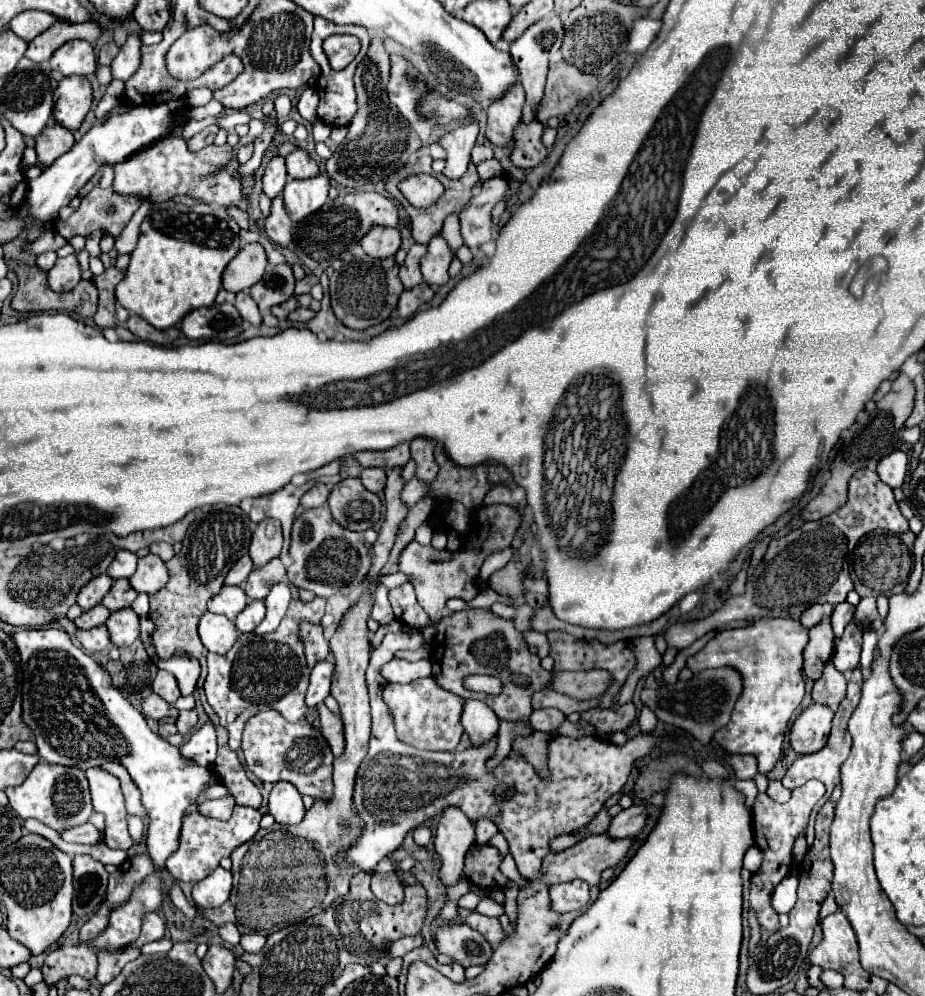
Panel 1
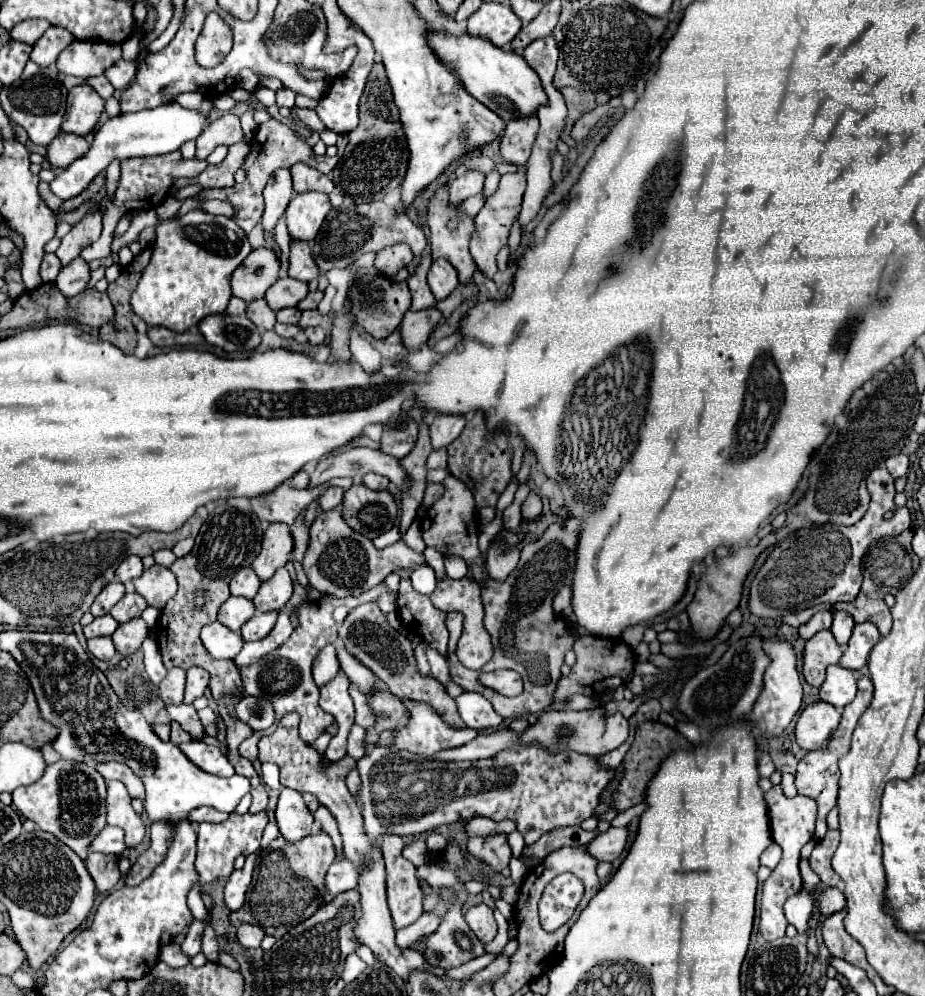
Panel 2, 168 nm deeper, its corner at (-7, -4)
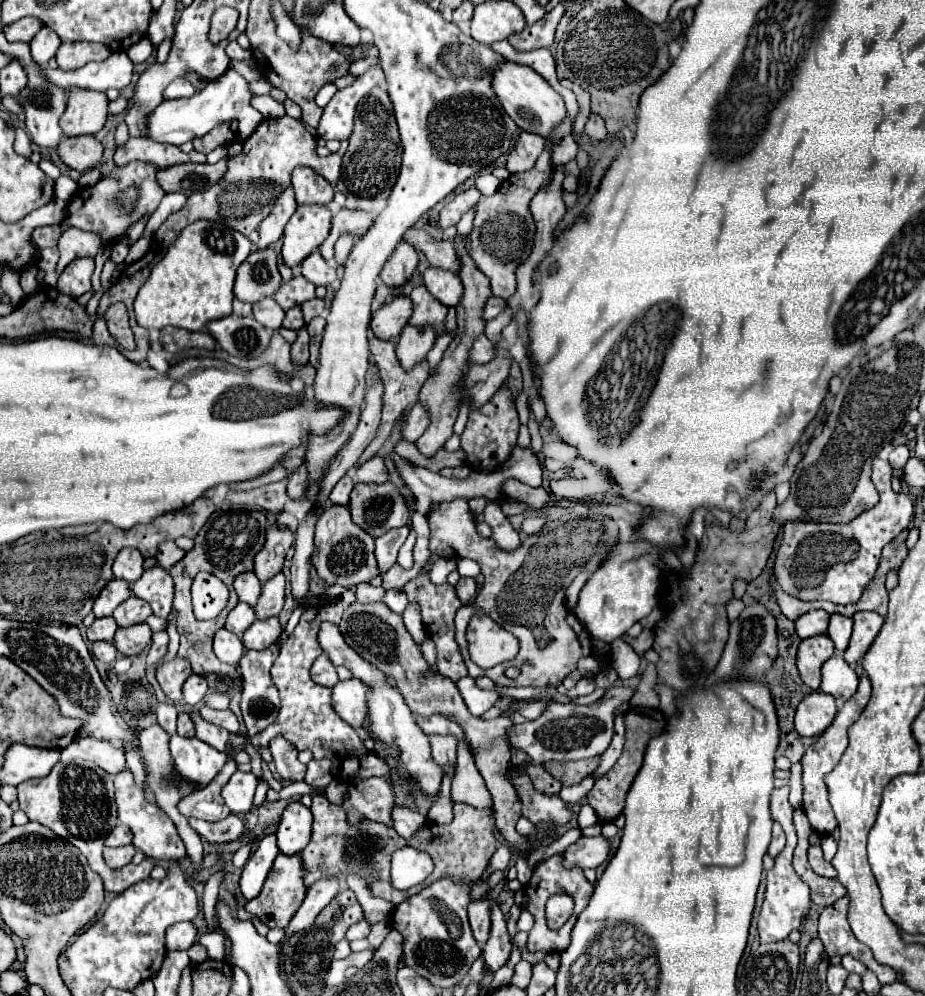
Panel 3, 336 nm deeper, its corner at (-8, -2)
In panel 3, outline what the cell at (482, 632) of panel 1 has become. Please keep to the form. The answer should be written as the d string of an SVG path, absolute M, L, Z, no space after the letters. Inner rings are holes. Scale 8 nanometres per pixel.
M451 500L441 502L439 510L429 514L429 526L431 526L431 542L429 550L435 556L445 558L471 558L479 562L481 574L485 576L485 582L481 590L475 596L473 604L465 604L457 616L455 616L455 628L457 628L457 642L461 646L463 660L467 664L469 676L479 678L487 676L495 684L507 684L507 686L535 686L541 688L545 684L559 686L563 678L577 670L577 662L585 656L591 656L591 636L587 630L583 630L583 624L577 620L577 616L565 606L565 590L575 580L575 576L585 568L585 564L591 560L591 566L595 570L603 564L603 560L613 552L617 540L619 540L619 528L613 520L605 518L597 512L587 512L577 516L563 516L557 520L547 520L541 532L527 536L525 542L521 542L519 550L505 552L495 546L495 542L489 538L481 538L475 530L473 514L469 512L467 500ZM483 612L491 620L495 620L499 626L515 634L521 642L521 650L517 658L513 658L507 664L493 666L489 670L479 668L467 652L467 624L469 616ZM507 666L521 668L521 674L515 680L509 680L503 672Z

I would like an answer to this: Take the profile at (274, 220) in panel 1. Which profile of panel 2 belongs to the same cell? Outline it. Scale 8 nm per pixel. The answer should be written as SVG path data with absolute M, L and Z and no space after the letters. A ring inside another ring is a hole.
M290 240L290 256L288 256L288 276L294 280L310 282L318 278L318 266L312 260L312 250L304 240Z

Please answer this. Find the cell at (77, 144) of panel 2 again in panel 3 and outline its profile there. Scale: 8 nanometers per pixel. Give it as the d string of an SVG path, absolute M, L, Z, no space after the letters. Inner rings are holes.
M75 136L63 138L63 142L57 146L57 152L63 164L77 172L85 172L101 160L103 146L95 140L95 136Z

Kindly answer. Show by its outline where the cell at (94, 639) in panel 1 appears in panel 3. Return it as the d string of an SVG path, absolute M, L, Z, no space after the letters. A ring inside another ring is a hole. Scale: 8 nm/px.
M95 642L93 644L93 654L101 662L115 662L119 658L115 646L111 642Z

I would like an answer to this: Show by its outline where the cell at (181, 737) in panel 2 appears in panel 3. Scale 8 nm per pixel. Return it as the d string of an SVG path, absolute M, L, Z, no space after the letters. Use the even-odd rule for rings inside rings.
M181 712L179 714L179 720L177 720L177 730L179 730L179 734L183 734L183 736L195 736L195 724L193 724L193 720L191 720L191 714L187 714L187 712Z

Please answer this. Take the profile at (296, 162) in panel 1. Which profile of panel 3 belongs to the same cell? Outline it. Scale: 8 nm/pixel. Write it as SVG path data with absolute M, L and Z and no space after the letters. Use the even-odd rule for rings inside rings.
M299 166L293 170L293 188L295 200L299 206L303 204L329 204L333 200L333 188L323 176L315 174L311 168Z

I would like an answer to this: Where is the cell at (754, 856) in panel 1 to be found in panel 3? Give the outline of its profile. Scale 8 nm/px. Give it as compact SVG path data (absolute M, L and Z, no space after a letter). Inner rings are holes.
M773 822L773 840L769 844L769 854L775 856L777 852L781 852L785 846L785 834L781 832L781 826L777 822Z

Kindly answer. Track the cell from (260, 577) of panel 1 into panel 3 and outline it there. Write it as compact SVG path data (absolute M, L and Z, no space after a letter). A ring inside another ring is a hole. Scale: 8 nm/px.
M279 572L267 584L263 584L259 602L255 606L255 614L259 620L279 616L285 602L285 576Z

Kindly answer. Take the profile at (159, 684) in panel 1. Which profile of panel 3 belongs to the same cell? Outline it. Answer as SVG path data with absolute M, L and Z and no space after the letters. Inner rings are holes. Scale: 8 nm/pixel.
M173 658L165 664L161 664L157 668L157 682L161 686L161 690L173 700L173 702L181 702L181 686L183 682L193 674L191 664L183 658Z

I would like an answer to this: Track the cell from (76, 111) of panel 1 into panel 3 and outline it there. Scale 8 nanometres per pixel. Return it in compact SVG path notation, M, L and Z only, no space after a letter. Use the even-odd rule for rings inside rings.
M71 90L67 108L61 116L61 128L65 136L97 134L109 114L109 98L103 92Z

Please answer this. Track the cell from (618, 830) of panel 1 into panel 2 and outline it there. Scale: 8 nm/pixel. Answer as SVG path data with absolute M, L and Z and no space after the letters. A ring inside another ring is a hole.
M610 828L608 832L598 834L590 844L590 854L604 862L614 862L626 848L628 828Z

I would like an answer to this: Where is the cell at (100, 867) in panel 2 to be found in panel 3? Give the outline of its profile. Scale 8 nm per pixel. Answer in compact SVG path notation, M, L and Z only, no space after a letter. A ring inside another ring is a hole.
M119 846L119 848L105 848L103 850L103 858L109 866L125 866L131 862L131 858L135 856L135 846Z

